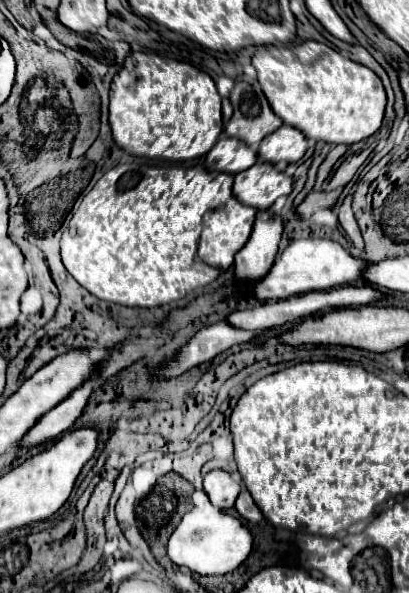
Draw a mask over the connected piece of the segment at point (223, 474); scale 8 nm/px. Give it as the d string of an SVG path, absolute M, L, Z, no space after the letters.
M223 469L209 471L203 479L203 489L207 491L211 503L219 509L233 507L237 495L239 495L239 483L235 483L231 479L231 475Z

